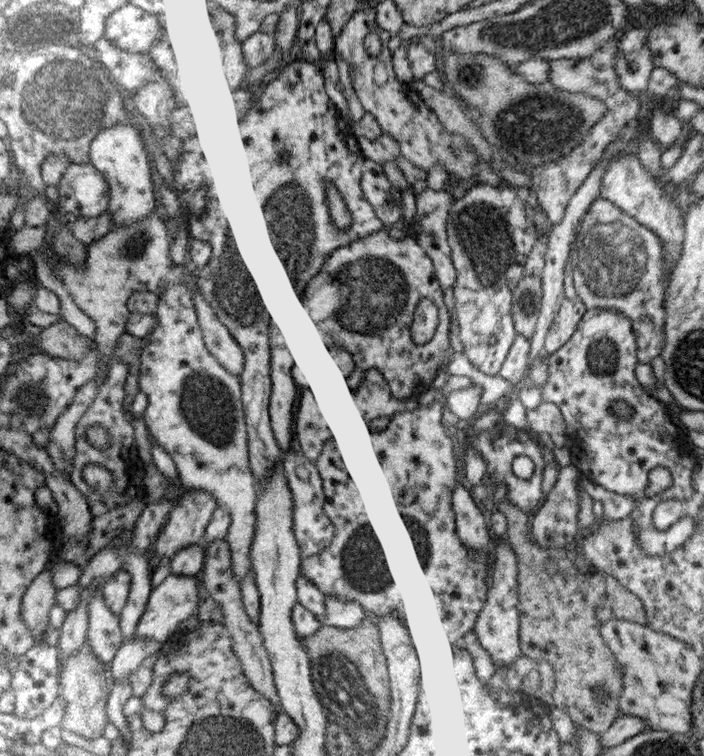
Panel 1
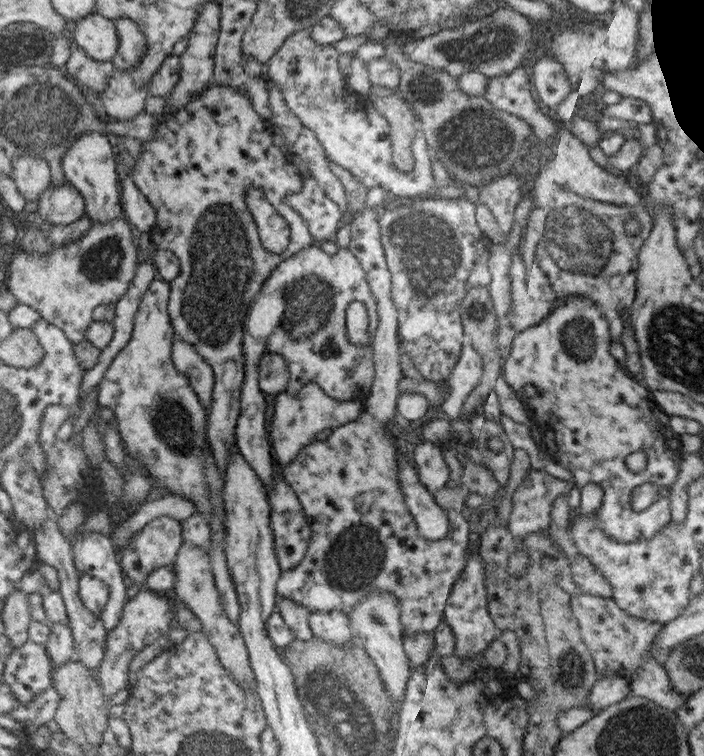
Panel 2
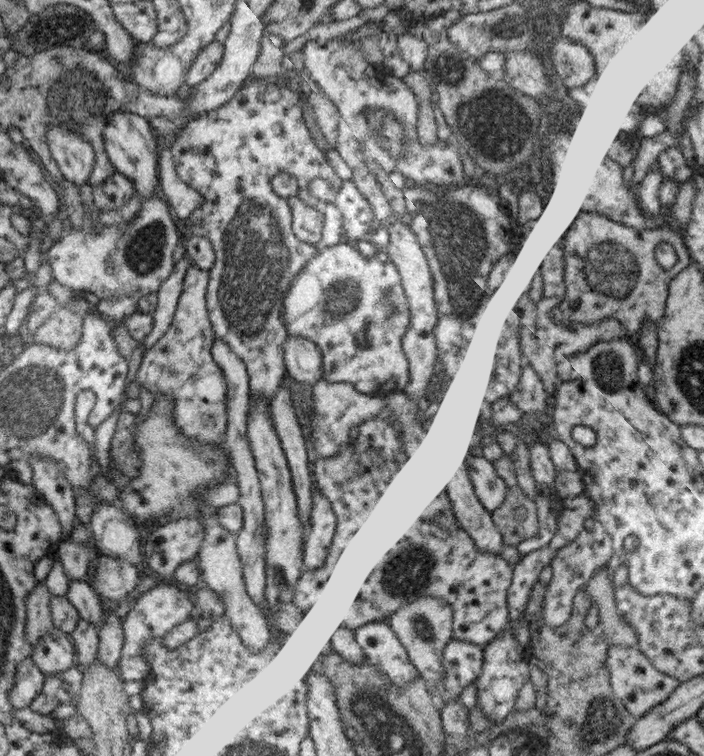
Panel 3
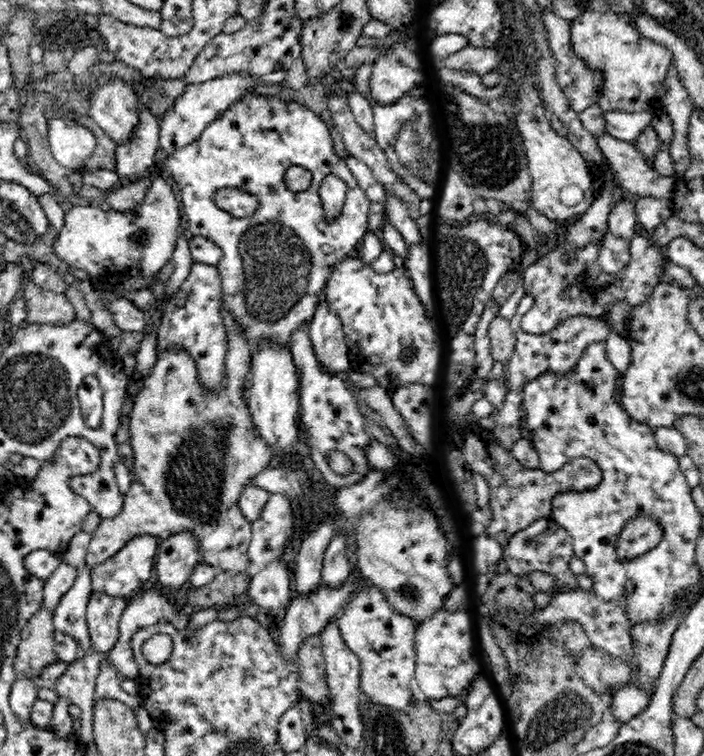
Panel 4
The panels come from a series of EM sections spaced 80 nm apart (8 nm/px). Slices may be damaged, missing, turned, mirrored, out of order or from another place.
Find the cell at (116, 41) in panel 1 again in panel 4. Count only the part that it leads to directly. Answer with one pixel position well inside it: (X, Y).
(115, 4)

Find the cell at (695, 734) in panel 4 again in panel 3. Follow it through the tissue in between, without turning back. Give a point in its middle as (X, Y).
(690, 732)

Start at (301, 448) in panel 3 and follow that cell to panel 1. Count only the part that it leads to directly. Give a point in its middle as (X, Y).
(364, 304)

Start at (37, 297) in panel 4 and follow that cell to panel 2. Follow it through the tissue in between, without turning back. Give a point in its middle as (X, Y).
(23, 350)

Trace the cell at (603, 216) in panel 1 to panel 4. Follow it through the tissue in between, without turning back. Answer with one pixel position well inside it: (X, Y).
(563, 291)

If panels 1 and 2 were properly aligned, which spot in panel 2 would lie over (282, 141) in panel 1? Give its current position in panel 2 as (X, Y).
(208, 164)

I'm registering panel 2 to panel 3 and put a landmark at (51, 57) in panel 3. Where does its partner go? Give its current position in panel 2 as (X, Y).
(9, 78)

